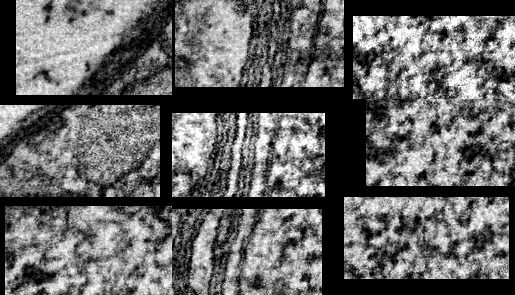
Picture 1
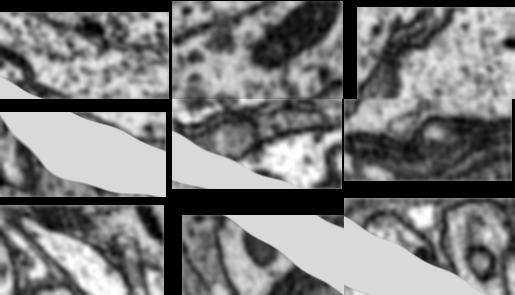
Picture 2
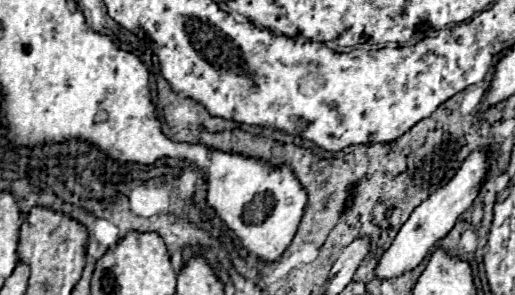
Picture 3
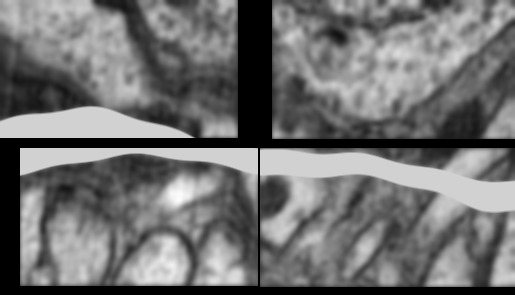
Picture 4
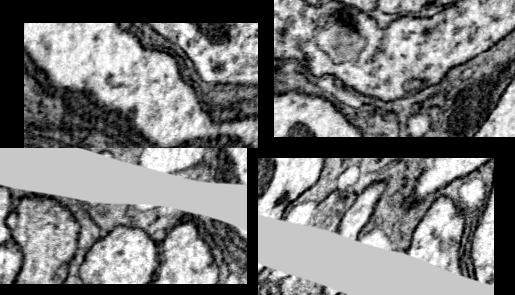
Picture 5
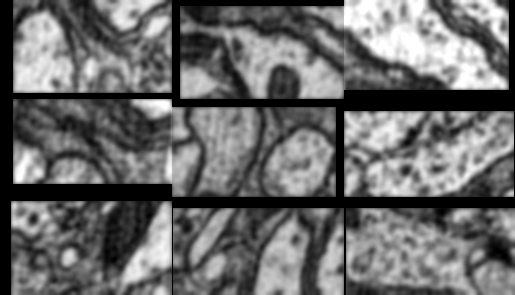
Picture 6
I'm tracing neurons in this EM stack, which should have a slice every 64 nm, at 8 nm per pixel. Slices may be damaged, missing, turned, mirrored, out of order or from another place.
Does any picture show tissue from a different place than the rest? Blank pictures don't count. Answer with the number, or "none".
1

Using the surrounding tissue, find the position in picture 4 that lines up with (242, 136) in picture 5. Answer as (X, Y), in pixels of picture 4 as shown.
(192, 108)

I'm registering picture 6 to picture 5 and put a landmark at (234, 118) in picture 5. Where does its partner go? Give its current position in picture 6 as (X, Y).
(212, 28)

